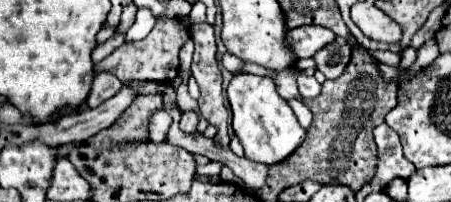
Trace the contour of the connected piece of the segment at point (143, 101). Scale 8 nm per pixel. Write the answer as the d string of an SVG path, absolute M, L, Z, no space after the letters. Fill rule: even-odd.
M149 94L149 96L139 96L131 106L119 116L119 122L115 126L95 134L89 138L89 142L95 148L107 148L113 144L125 144L125 142L145 142L149 138L147 132L147 120L149 114L161 106L161 96Z

